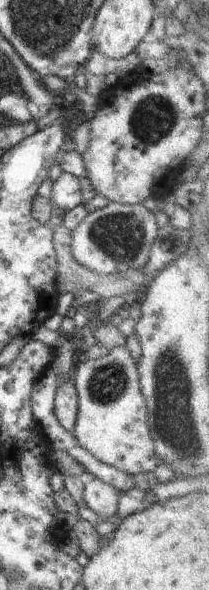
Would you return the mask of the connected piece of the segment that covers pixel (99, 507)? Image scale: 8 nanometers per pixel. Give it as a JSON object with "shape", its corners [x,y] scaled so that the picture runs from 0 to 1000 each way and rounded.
{"shape":[[[445,812],[402,822],[397,849],[474,876],[545,876],[560,871],[555,829],[478,812]]]}

